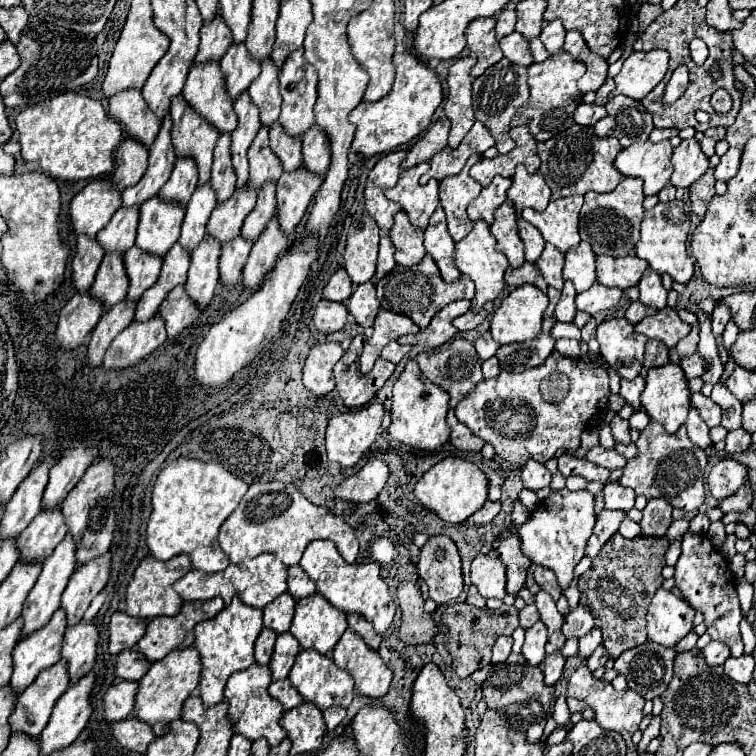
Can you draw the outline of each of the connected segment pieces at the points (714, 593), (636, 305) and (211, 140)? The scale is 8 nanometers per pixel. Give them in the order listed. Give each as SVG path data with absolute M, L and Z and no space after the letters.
M686 531L682 539L682 555L676 563L676 587L682 591L684 599L694 607L704 613L704 623L706 623L706 633L714 641L722 641L730 647L732 657L740 657L744 651L744 643L740 637L740 621L742 621L742 611L736 595L736 583L734 575L730 573L728 559L720 555L718 547L712 545L712 541L706 535Z
M634 301L634 303L630 303L630 307L628 307L628 311L626 311L626 319L628 319L628 323L636 323L636 321L642 321L646 315L650 313L650 309L646 309L640 301Z
M182 95L172 97L170 115L174 121L172 127L172 143L176 147L176 155L190 155L196 159L200 169L200 181L206 183L210 179L212 167L212 151L220 131L204 121Z

